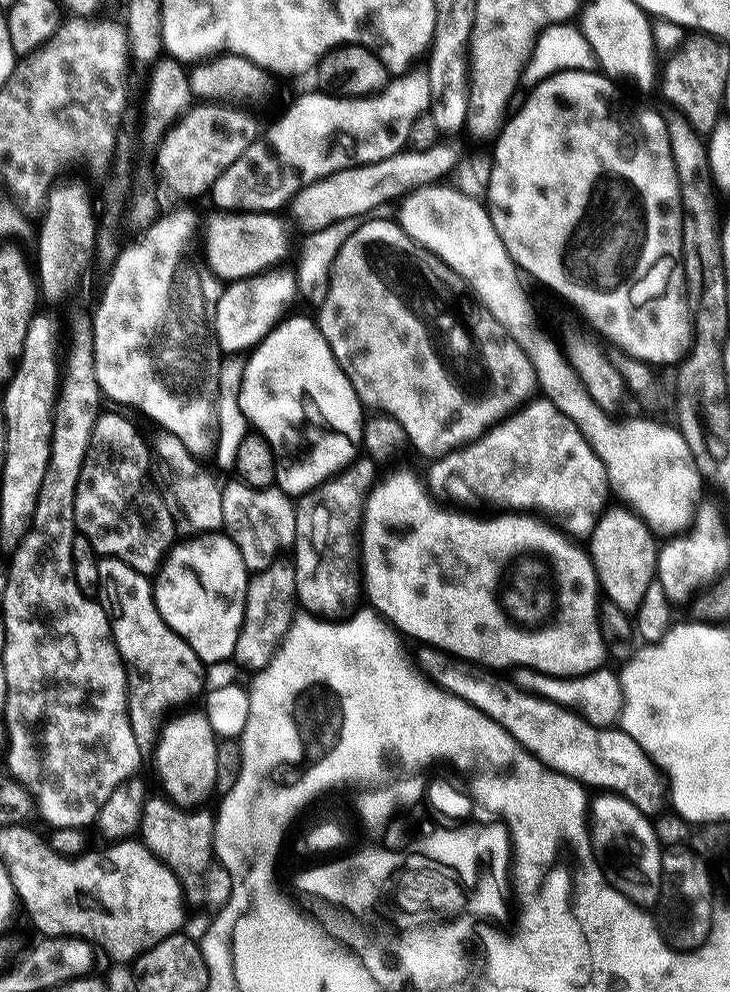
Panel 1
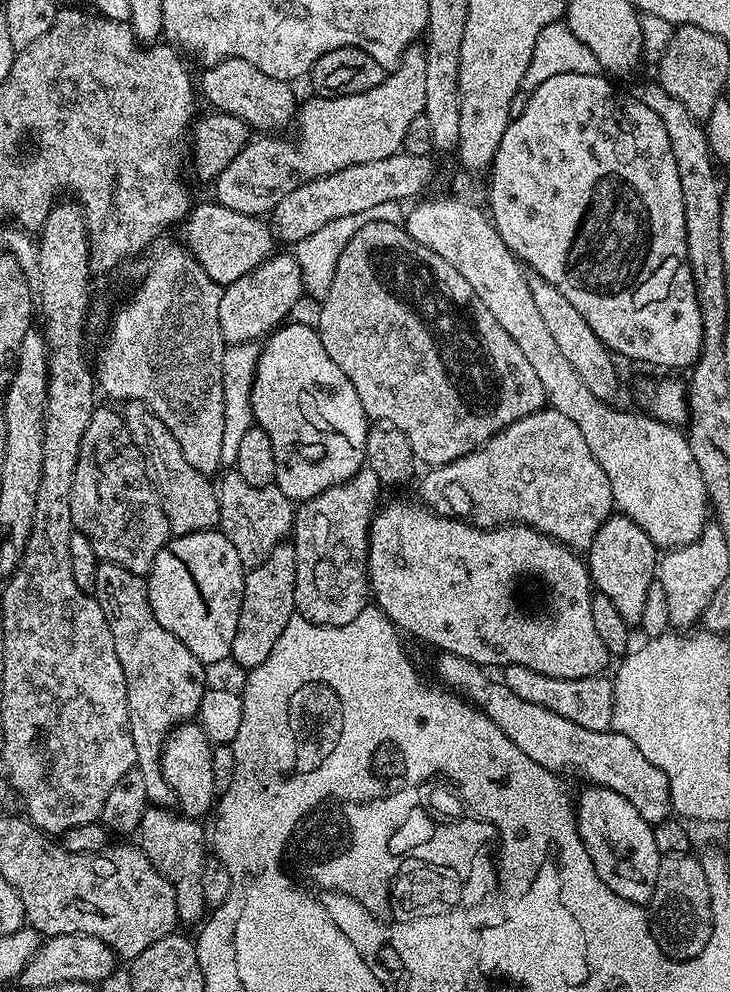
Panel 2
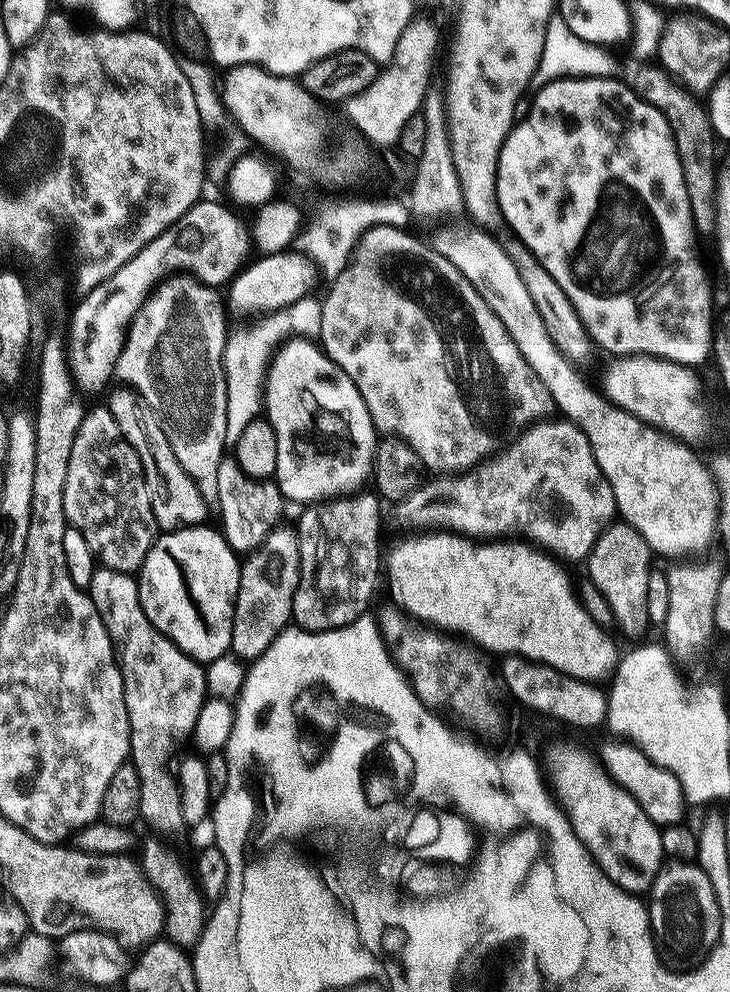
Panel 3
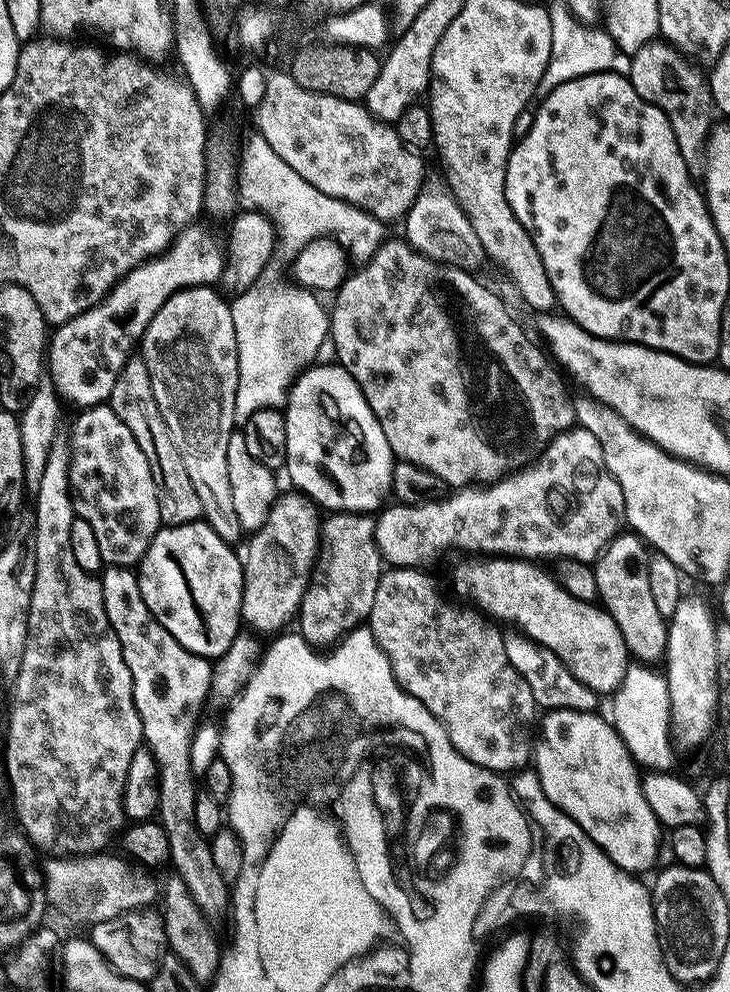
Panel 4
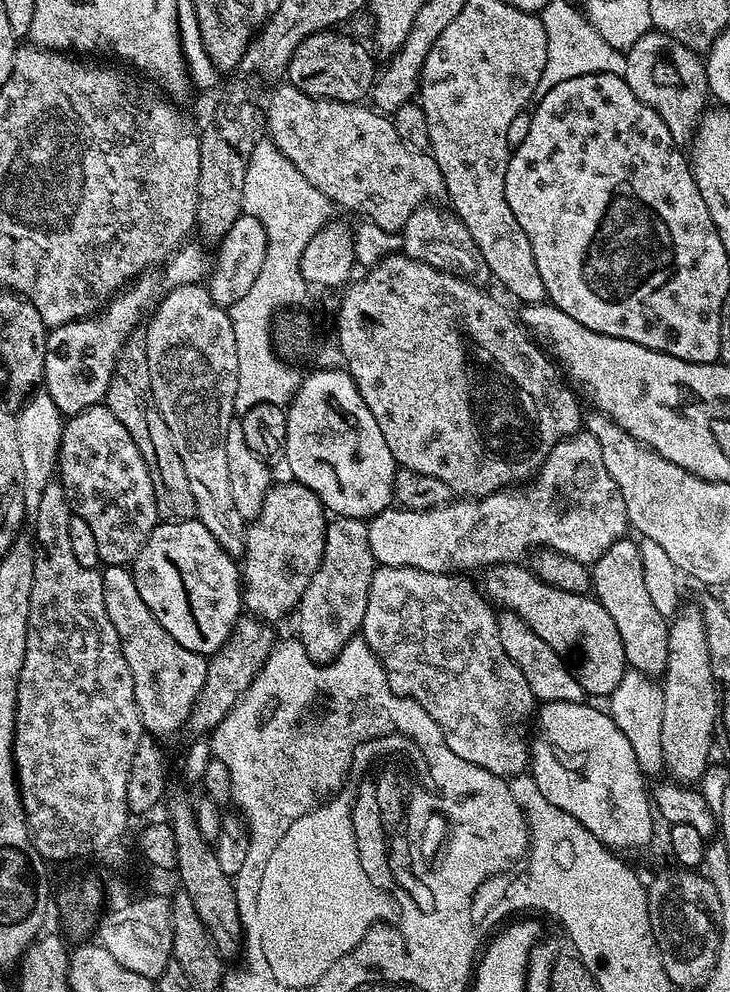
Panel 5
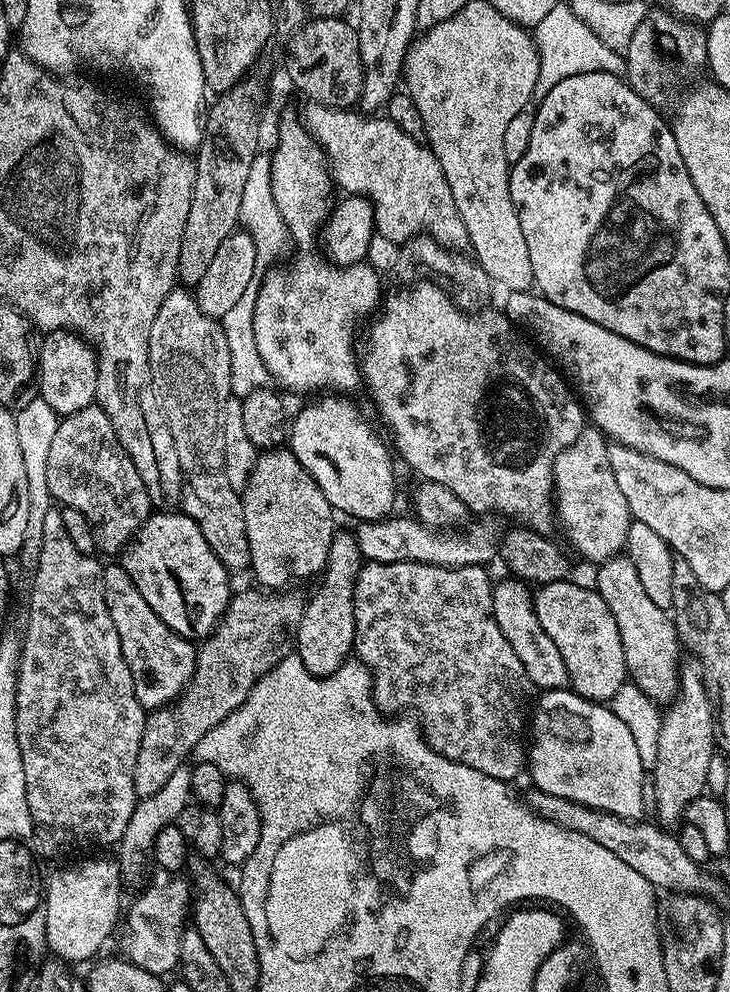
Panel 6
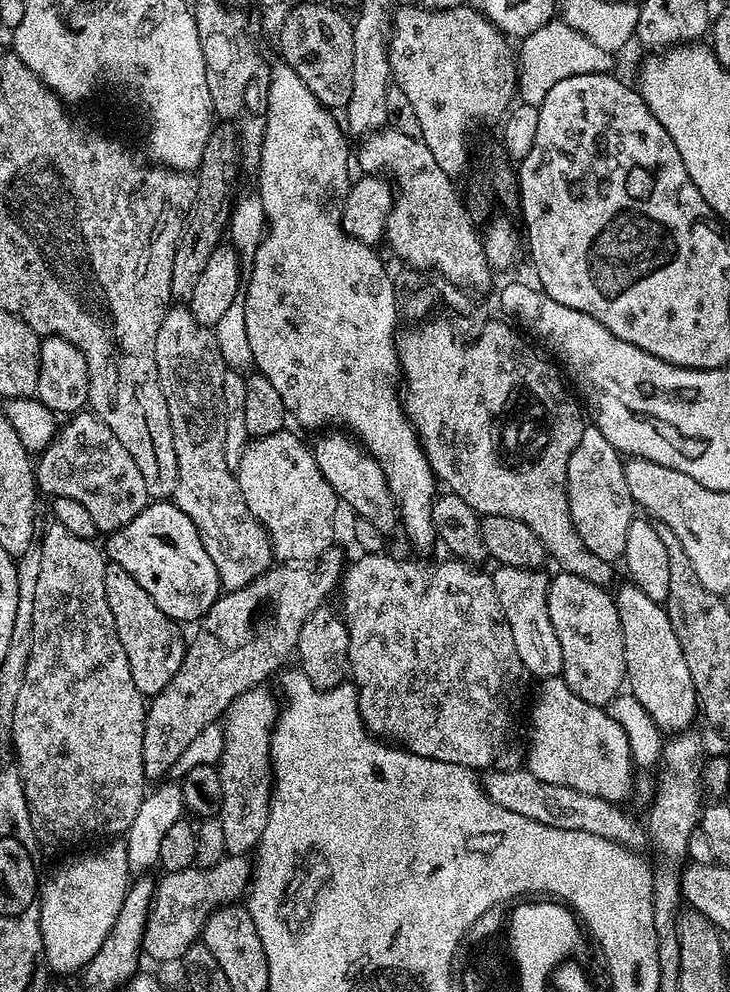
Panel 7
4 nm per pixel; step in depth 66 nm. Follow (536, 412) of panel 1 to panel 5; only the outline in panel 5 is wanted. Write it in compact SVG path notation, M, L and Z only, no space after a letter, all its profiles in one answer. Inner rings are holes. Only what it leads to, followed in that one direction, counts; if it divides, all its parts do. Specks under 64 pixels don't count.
M587 430L558 442L544 459L539 472L523 486L513 486L503 492L495 492L479 498L460 498L439 508L402 508L389 506L385 512L367 521L370 538L370 554L374 554L381 568L417 568L427 572L449 574L467 573L467 568L487 570L498 564L519 561L523 552L531 553L541 548L552 548L578 562L595 564L614 542L629 535L630 525L626 502L602 462L602 446Z

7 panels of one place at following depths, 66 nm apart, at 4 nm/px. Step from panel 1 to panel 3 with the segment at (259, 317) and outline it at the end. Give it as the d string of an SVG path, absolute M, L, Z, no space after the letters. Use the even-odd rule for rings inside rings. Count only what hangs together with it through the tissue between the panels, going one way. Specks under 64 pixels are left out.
M285 250L282 252L270 252L261 255L254 264L249 263L231 281L226 292L226 304L229 309L236 312L256 312L255 314L271 314L279 308L285 308L287 304L293 304L295 300L301 300L309 295L316 284L318 268L313 260L301 252Z

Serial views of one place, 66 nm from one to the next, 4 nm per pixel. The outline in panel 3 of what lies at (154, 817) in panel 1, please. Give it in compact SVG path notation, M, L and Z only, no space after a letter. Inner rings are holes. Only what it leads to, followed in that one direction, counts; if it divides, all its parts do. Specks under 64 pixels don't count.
M152 838L144 848L144 860L142 867L144 877L160 895L160 901L164 903L164 931L163 935L179 948L192 950L200 944L204 937L204 925L206 923L206 911L204 912L205 897L198 887L197 881L188 873L186 865L180 861L176 852L167 848L165 841L160 838Z

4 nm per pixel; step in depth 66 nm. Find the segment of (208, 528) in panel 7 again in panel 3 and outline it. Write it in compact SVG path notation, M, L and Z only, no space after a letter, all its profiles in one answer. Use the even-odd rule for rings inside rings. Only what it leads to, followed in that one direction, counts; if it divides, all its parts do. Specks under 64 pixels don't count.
M173 274L158 284L132 320L124 340L124 349L116 363L116 376L125 385L135 388L140 399L157 413L164 425L170 446L182 462L182 470L194 478L202 498L219 501L218 466L226 459L226 374L224 373L224 347L230 335L228 320L224 317L226 304L215 287L201 284L187 274Z

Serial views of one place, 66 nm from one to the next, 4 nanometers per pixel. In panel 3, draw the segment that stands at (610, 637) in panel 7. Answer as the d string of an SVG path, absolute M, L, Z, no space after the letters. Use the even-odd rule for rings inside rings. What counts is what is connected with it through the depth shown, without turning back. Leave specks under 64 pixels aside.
M443 530L415 536L418 537L404 541L386 556L386 584L388 580L399 607L414 620L448 634L459 634L485 653L525 656L576 680L604 682L615 673L616 644L590 618L559 559L527 542L477 542Z

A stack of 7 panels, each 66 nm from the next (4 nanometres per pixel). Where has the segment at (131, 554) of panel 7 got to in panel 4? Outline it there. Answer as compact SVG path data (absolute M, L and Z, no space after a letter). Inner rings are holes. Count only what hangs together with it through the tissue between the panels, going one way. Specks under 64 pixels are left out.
M197 522L195 524L174 526L173 528L167 526L161 527L160 531L156 533L156 537L150 542L146 554L140 559L138 565L140 593L150 610L150 614L154 614L157 622L188 652L209 658L219 658L222 654L226 654L226 650L230 650L234 638L241 635L242 621L240 619L240 607L242 606L242 594L244 593L244 566L241 557L239 555L236 557L236 550L233 545L227 544L222 538L218 538L218 534L214 534L214 530L206 522Z

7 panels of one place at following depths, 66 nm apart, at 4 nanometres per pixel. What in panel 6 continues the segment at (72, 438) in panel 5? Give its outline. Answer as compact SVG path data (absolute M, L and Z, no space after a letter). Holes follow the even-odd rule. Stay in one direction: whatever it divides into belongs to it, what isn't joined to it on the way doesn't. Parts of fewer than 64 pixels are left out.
M98 406L83 408L63 417L54 434L54 443L50 446L50 458L46 465L46 486L50 486L50 494L57 505L73 508L92 523L93 529L98 530L98 548L102 553L123 553L129 542L136 536L136 531L148 520L153 511L150 498L146 494L146 486L134 466L130 462L130 454L118 442L118 434L114 434L114 426L110 418Z

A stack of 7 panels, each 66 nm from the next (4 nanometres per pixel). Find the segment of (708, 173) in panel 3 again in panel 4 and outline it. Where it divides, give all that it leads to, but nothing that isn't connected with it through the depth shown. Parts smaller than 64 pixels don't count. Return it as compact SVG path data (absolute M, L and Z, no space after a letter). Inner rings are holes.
M664 42L647 44L631 57L629 82L643 100L658 106L658 110L666 114L670 130L674 130L674 138L678 138L678 150L682 150L682 162L686 162L688 173L693 178L703 177L708 161L708 137L714 127L714 105L705 77L699 76L695 67Z

